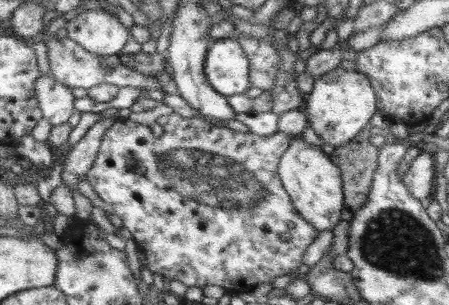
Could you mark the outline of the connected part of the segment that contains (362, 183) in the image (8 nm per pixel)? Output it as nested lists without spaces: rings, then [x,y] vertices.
[[[370,122],[367,126],[353,138],[351,142],[337,146],[329,155],[333,164],[339,168],[341,172],[341,180],[343,180],[343,196],[344,208],[341,210],[340,220],[351,221],[353,216],[367,203],[369,190],[371,188],[372,176],[378,166],[378,147],[369,141],[372,135],[370,130],[374,127]]]

